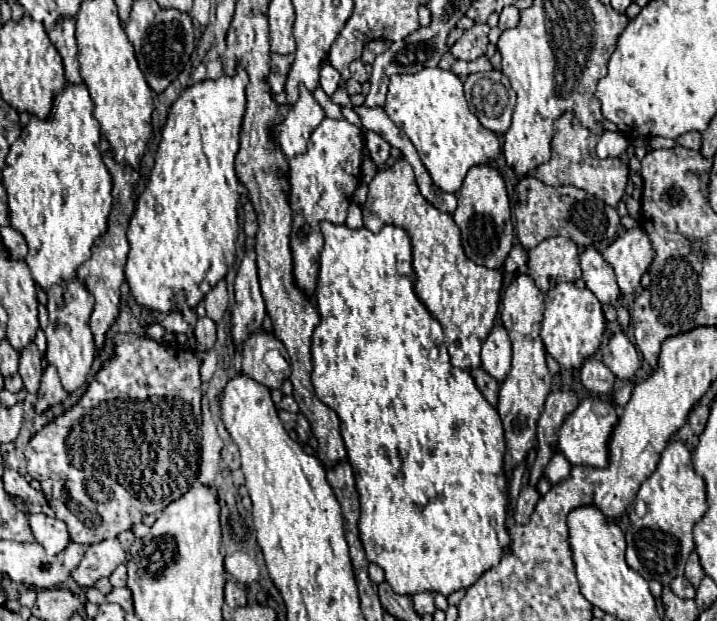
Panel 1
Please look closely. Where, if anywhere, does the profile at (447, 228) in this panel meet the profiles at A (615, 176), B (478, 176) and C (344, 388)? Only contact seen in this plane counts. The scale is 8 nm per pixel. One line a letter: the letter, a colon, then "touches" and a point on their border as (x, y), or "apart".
A: apart
B: touches (464, 250)
C: touches (416, 292)

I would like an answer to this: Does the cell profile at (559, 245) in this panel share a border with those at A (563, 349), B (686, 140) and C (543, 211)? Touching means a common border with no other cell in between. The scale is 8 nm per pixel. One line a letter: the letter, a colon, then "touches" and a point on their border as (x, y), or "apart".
A: touches (560, 283)
B: apart
C: touches (554, 236)

